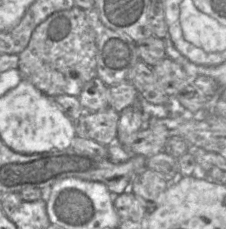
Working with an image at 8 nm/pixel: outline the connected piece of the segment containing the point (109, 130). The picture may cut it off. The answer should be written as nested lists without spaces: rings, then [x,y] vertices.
[[[112,107],[98,112],[83,108],[81,116],[73,122],[78,137],[94,140],[104,146],[118,141],[119,113]]]

